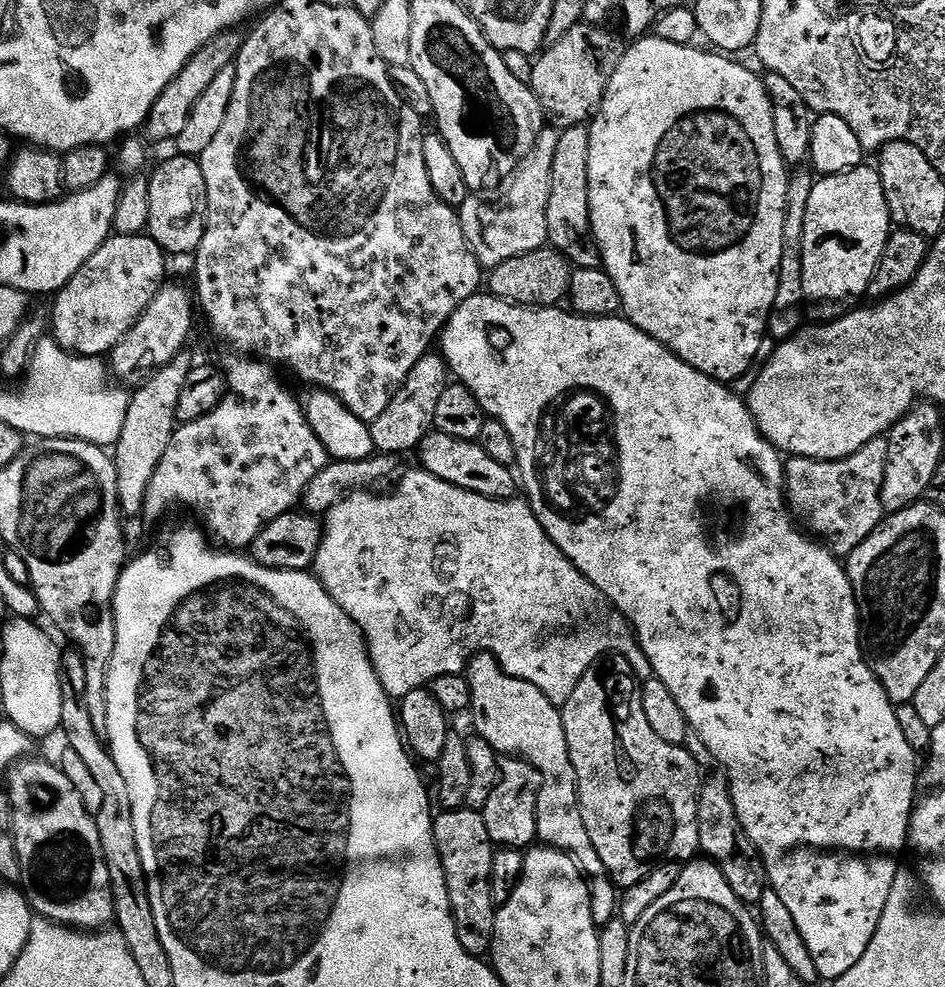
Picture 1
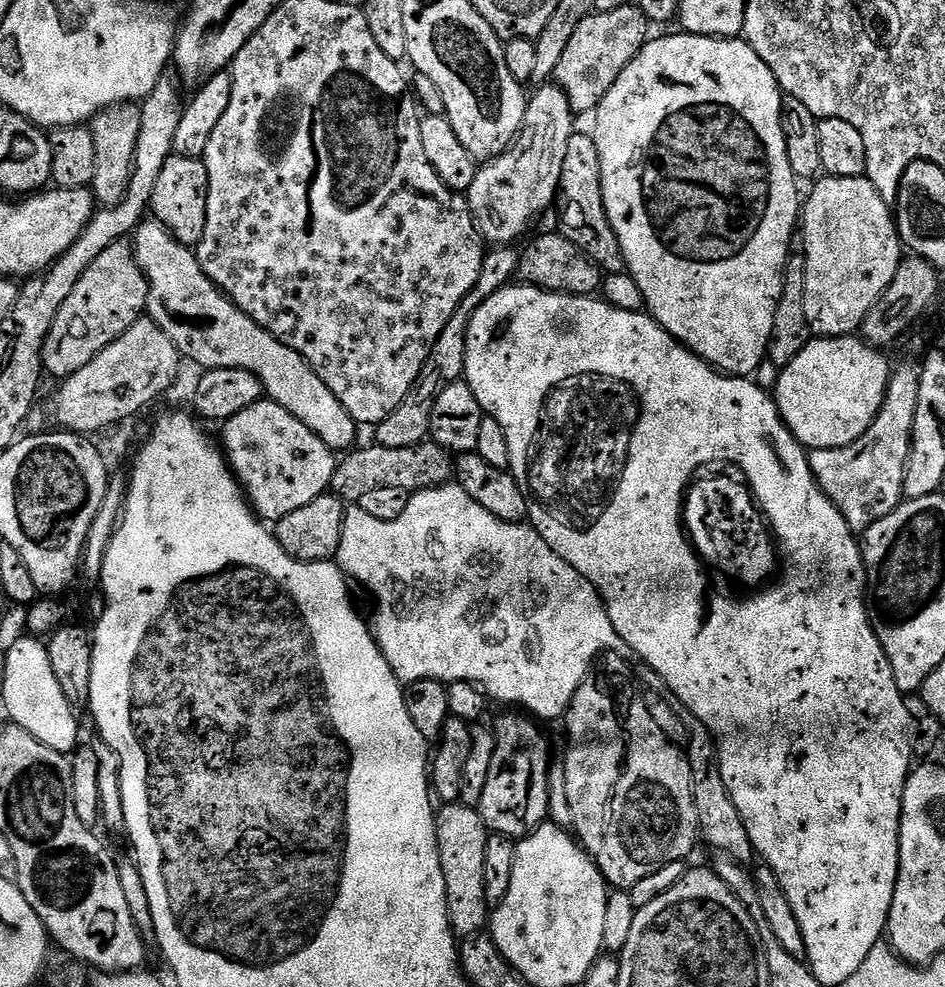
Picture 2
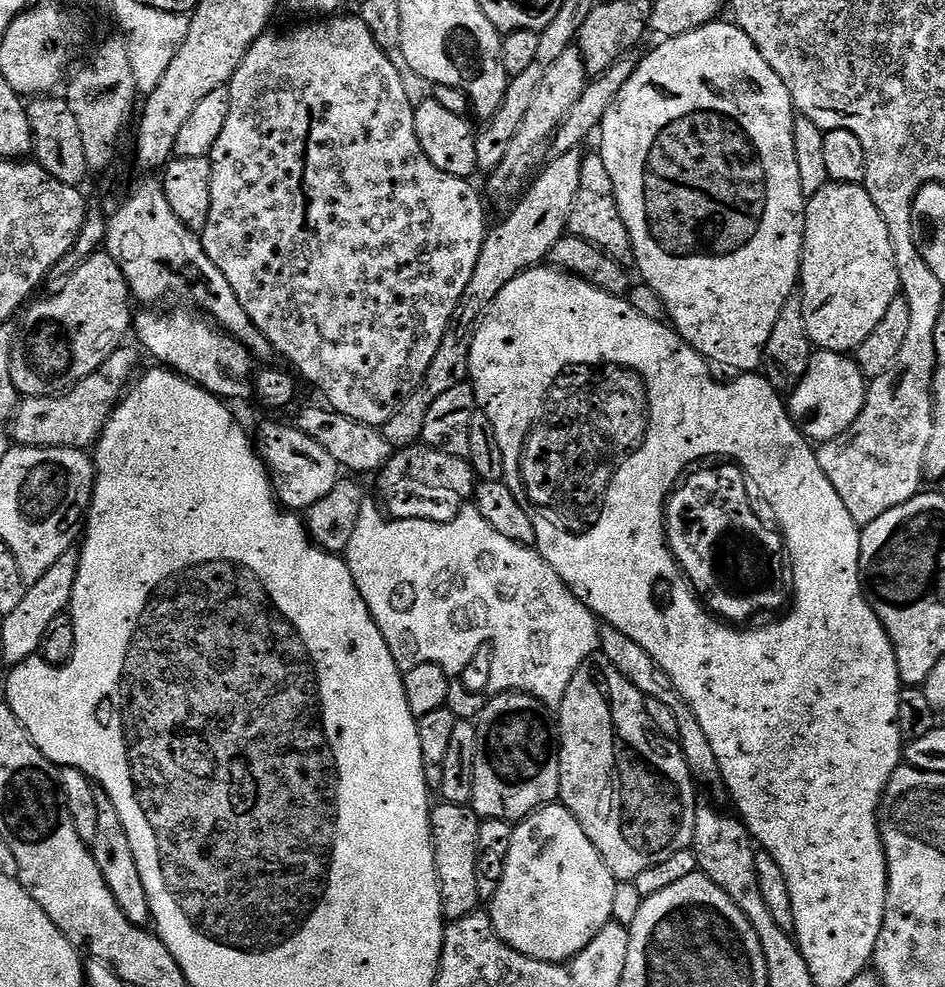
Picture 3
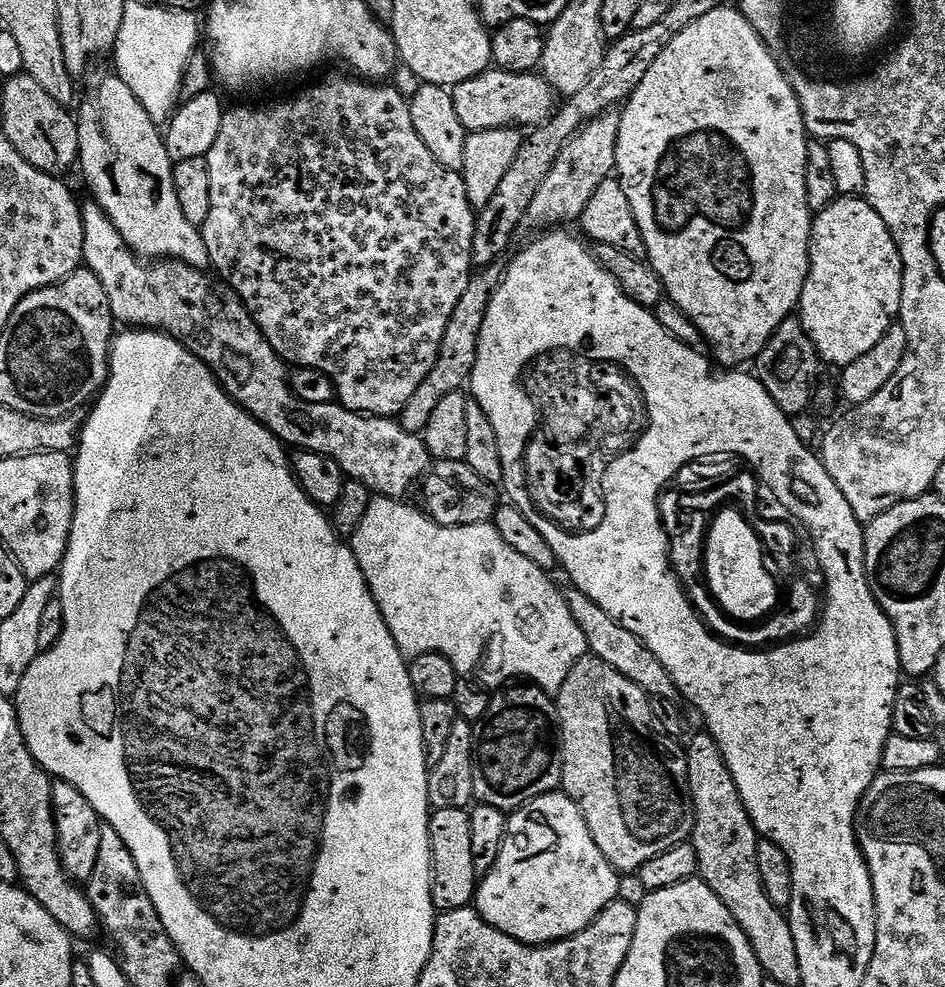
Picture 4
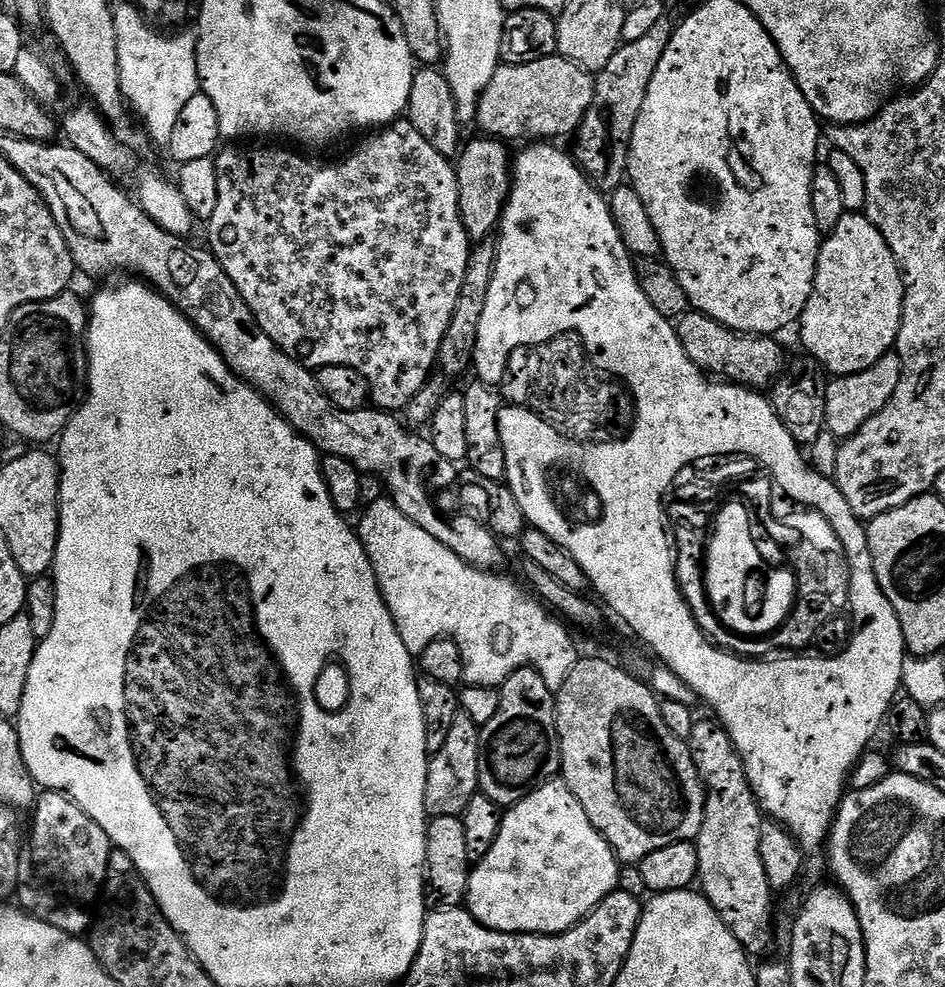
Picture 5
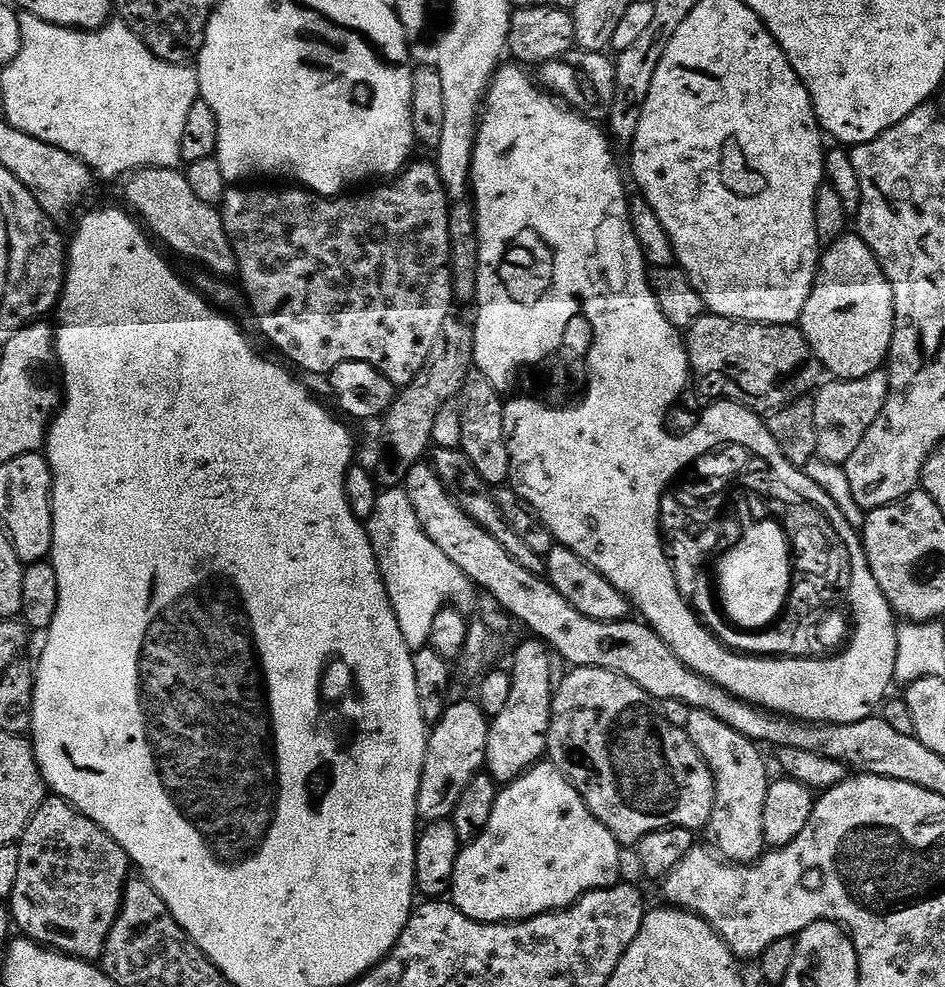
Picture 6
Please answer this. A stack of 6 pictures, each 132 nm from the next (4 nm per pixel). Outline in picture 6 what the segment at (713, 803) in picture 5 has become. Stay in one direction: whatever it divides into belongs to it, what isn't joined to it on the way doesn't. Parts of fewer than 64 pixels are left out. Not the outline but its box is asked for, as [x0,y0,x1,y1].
[686,709,770,864]

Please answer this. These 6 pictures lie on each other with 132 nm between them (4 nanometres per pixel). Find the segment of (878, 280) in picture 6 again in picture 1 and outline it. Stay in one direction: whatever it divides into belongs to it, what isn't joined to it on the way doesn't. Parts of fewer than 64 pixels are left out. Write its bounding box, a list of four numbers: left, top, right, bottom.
[802,167,894,321]

